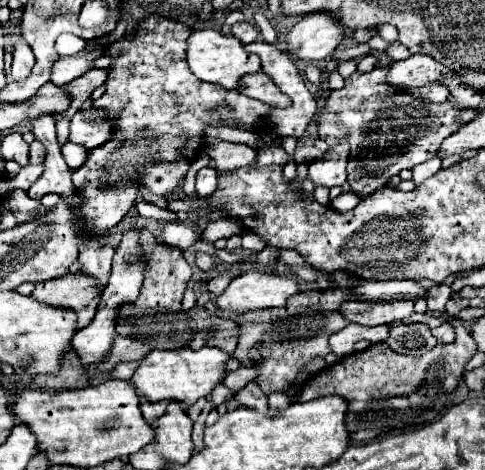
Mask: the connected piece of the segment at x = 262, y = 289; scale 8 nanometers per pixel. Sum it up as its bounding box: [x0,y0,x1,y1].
[217,270,299,312]

